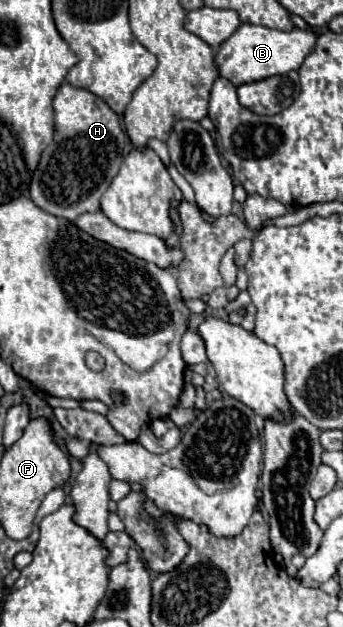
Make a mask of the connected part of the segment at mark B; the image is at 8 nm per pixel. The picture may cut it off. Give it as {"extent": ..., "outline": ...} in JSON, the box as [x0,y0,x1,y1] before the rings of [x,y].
{"extent":[215,24,319,86],"outline":[[[241,24],[237,32],[219,46],[215,62],[219,74],[229,78],[235,86],[239,86],[243,82],[255,82],[277,74],[287,74],[289,70],[299,70],[305,56],[313,52],[317,38],[319,34],[313,30],[293,28],[289,32],[283,32],[283,30],[271,30],[255,24]]]}

